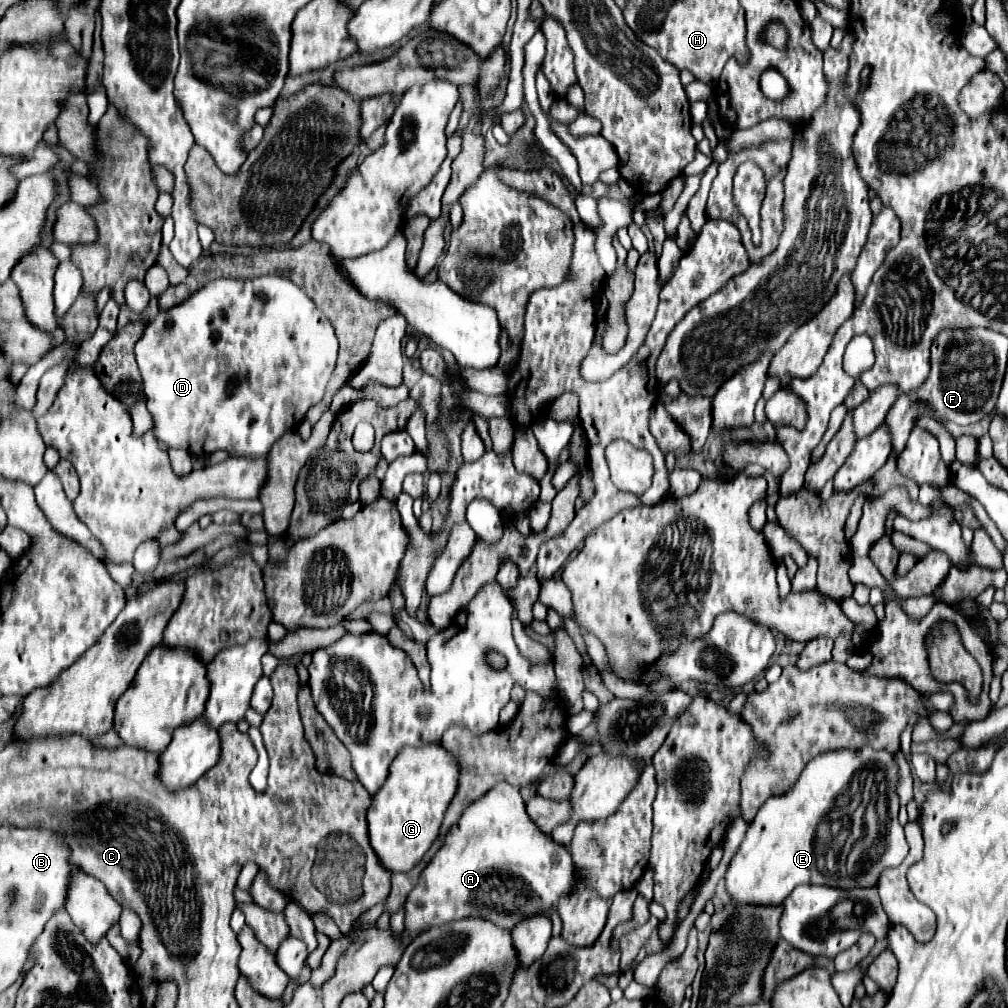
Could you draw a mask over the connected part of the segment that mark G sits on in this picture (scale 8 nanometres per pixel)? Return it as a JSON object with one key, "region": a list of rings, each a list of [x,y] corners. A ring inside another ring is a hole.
{"region":[[[440,743],[404,747],[396,755],[386,783],[372,797],[372,805],[368,809],[370,843],[388,871],[408,873],[432,847],[446,807],[458,789],[458,771],[458,759],[454,759],[454,755],[450,755]]]}

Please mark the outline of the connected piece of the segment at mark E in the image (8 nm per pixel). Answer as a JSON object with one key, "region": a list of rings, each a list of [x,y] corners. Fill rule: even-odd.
{"region":[[[872,747],[830,751],[812,759],[798,783],[786,795],[770,797],[756,813],[746,837],[726,871],[726,891],[732,901],[744,905],[780,905],[790,891],[798,885],[830,885],[840,889],[876,887],[882,871],[898,867],[908,855],[908,843],[904,839],[904,827],[898,823],[898,763],[890,751],[878,751]],[[844,827],[844,843],[836,845],[838,833]]]}

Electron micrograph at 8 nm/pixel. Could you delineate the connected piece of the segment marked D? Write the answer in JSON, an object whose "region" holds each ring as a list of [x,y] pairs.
{"region":[[[266,275],[266,277],[256,277],[256,279],[216,279],[210,281],[206,287],[196,291],[190,299],[184,303],[160,311],[156,319],[146,327],[144,335],[136,343],[136,361],[144,379],[144,391],[148,395],[146,407],[154,417],[154,435],[162,443],[166,443],[172,449],[184,449],[190,455],[210,455],[214,451],[226,451],[230,455],[240,455],[240,457],[260,457],[268,455],[270,447],[290,429],[298,427],[300,421],[304,419],[306,411],[320,403],[326,383],[334,371],[336,365],[336,353],[338,353],[338,339],[334,333],[334,327],[326,319],[326,315],[314,305],[314,301],[300,289],[296,287],[290,279],[278,277],[278,275]]]}

